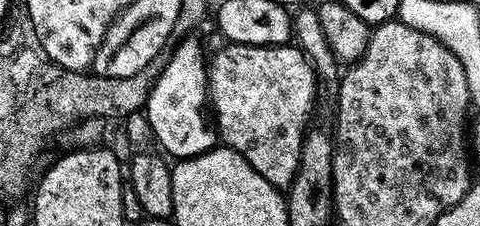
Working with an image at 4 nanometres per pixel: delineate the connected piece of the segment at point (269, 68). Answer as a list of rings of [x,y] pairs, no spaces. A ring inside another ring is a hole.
[[[227,42],[222,46],[226,47],[220,48],[208,59],[208,103],[212,108],[212,123],[217,138],[240,153],[240,157],[244,157],[244,161],[260,173],[260,177],[275,185],[289,184],[298,169],[302,137],[316,106],[318,82],[314,77],[314,66],[301,47],[289,42],[270,45]]]

